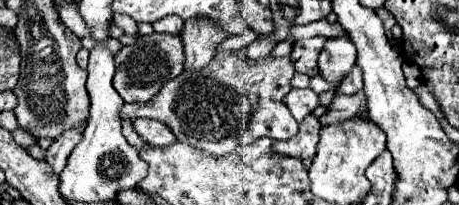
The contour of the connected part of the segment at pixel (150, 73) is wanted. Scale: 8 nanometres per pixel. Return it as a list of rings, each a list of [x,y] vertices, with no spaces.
[[[168,33],[138,35],[134,45],[124,45],[116,53],[114,89],[126,103],[144,103],[150,101],[164,83],[178,77],[182,71],[184,71],[184,47],[178,35]]]

